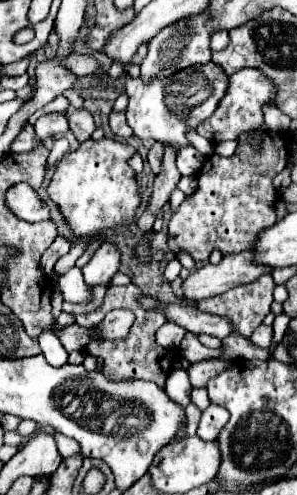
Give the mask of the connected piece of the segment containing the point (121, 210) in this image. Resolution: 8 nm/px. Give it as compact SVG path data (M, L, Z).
M88 139L76 151L64 155L56 165L54 177L48 185L48 195L54 203L60 205L62 215L68 219L72 231L78 237L102 235L114 225L132 221L140 205L136 177L130 177L128 167L128 161L134 153L134 147L116 139Z

